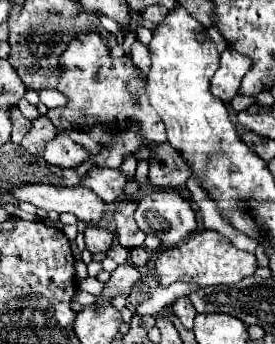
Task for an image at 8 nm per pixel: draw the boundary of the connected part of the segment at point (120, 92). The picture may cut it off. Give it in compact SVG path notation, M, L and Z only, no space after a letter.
M81 33L77 35L67 51L59 59L63 63L57 91L61 91L69 103L65 107L57 107L47 111L47 117L53 121L59 129L81 129L83 125L99 125L101 119L115 119L119 127L133 127L137 125L139 131L149 137L151 141L165 141L165 125L161 125L161 119L157 115L151 115L149 103L129 103L129 93L143 97L145 93L145 81L139 75L139 69L133 67L131 61L125 57L113 59L109 55L107 45L101 41L97 33Z

